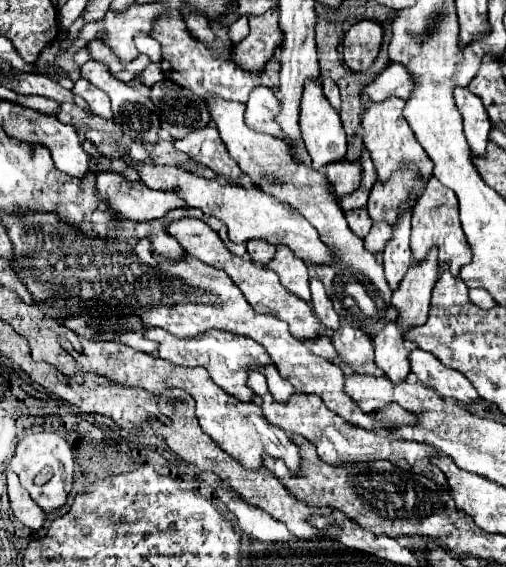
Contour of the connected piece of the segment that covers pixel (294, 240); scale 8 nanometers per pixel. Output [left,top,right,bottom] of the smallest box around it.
[134,163,332,265]

